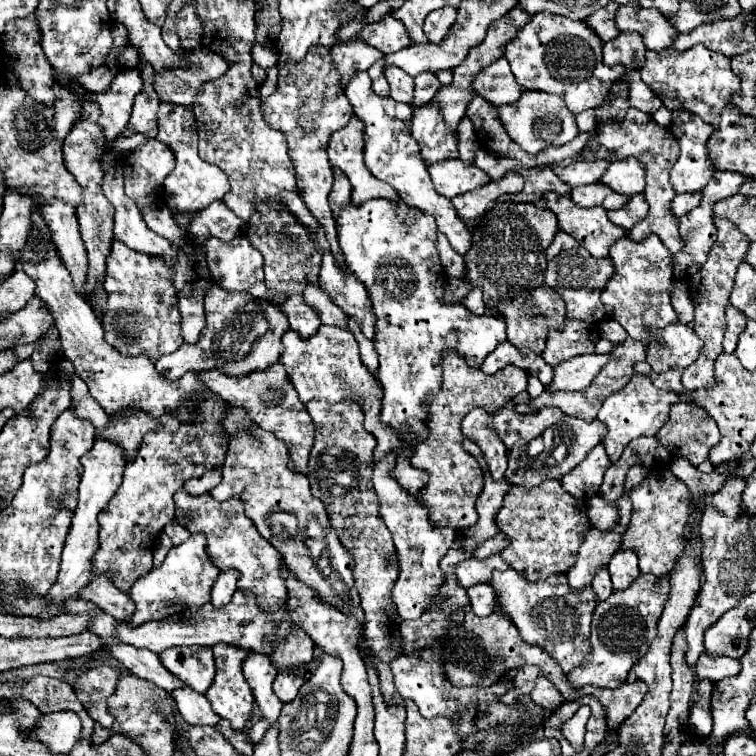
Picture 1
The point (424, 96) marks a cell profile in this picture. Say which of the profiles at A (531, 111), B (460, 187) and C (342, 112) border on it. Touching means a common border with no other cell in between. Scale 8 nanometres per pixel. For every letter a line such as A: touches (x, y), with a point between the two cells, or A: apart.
A: apart
B: apart
C: apart

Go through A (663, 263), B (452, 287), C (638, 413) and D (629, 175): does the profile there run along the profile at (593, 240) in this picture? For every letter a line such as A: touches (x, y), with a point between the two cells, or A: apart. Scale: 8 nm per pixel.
A: touches (613, 244)
B: touches (553, 214)
C: apart
D: apart

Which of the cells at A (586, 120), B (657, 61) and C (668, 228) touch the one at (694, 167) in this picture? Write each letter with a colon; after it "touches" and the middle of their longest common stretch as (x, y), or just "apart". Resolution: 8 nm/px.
A: apart
B: touches (697, 116)
C: touches (675, 161)

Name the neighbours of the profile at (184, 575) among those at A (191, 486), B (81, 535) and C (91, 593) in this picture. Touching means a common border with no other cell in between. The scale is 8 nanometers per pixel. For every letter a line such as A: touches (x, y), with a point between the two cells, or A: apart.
A: apart
B: apart
C: touches (133, 604)

